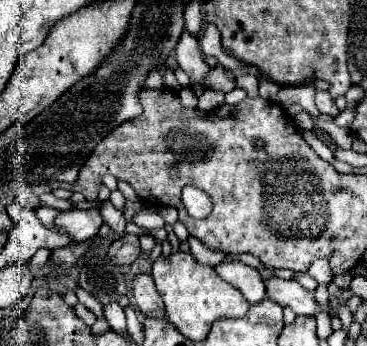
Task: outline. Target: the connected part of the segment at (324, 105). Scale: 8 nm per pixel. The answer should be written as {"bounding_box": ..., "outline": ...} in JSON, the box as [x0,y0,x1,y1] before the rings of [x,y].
{"bounding_box":[315,90,339,116],"outline":[[[317,90],[317,94],[315,94],[315,104],[317,104],[317,110],[319,110],[321,114],[329,114],[329,116],[337,116],[337,114],[339,114],[333,98],[331,98],[327,92],[323,92],[323,90]]]}

